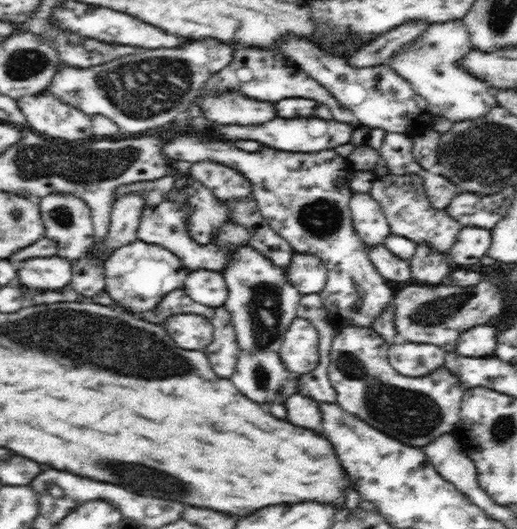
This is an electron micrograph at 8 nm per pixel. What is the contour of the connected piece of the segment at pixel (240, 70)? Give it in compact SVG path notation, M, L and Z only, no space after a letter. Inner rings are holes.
M239 48L233 62L213 74L213 78L209 78L207 86L203 88L203 96L205 94L213 94L215 90L235 90L235 92L241 92L243 96L249 96L249 98L255 98L255 100L265 100L265 102L279 102L283 98L313 98L317 102L323 102L325 106L331 108L331 114L337 122L347 122L351 124L351 120L355 120L353 112L351 110L345 110L323 86L319 86L319 82L315 82L313 78L309 78L303 70L299 70L289 58L281 56L279 52L269 52L269 50L261 50L261 48Z

